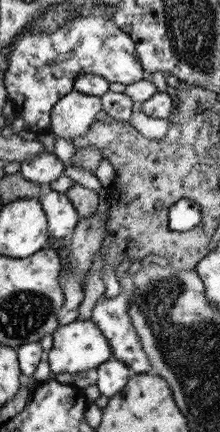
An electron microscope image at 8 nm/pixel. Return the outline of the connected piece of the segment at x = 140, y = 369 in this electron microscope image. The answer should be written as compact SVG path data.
M123 291L112 299L102 296L96 302L90 320L111 342L113 359L122 362L132 374L152 373L150 360L132 326L130 307L129 298Z

